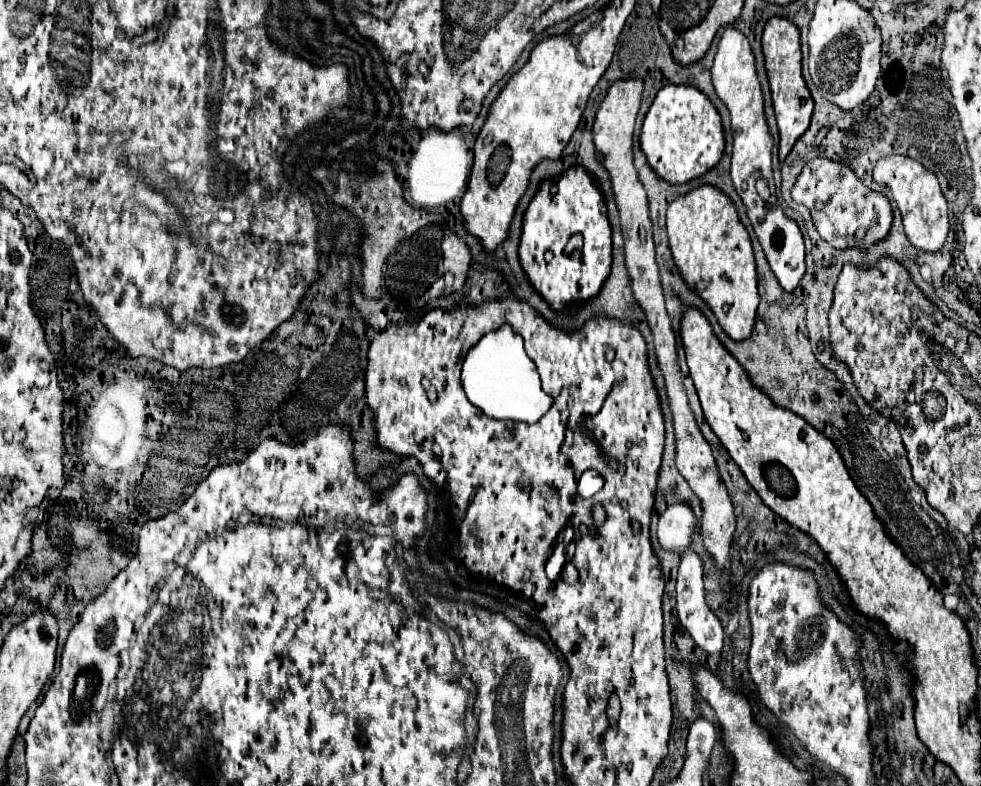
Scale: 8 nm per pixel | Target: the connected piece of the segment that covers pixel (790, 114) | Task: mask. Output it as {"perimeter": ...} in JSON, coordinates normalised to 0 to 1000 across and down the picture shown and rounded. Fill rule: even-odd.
{"perimeter":[[[787,22],[779,34],[777,67],[779,67],[779,85],[785,106],[793,169],[795,169],[793,202],[799,205],[805,190],[809,187],[809,182],[813,179],[813,174],[824,164],[828,149],[828,121],[818,101],[818,67],[815,67],[813,34],[799,22]]]}

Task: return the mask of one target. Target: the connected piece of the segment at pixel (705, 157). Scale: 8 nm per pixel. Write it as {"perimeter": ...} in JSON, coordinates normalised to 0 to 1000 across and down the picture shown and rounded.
{"perimeter":[[[679,108],[675,111],[659,149],[652,167],[652,187],[661,202],[661,210],[679,233],[699,233],[724,218],[736,200],[738,167],[734,146],[724,126],[701,108]]]}

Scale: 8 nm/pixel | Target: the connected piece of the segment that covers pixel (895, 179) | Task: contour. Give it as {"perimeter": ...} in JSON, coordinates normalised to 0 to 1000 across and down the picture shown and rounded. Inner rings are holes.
{"perimeter":[[[907,197],[893,207],[889,225],[893,233],[899,233],[907,240],[913,263],[919,271],[922,294],[930,314],[938,319],[956,319],[966,299],[966,261],[958,243],[954,223],[930,200]]]}

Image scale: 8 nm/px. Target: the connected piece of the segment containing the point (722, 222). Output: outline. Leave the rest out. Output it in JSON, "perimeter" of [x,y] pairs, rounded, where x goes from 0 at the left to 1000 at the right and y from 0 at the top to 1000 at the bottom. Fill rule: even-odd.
{"perimeter":[[[716,235],[691,251],[681,263],[679,291],[687,335],[699,363],[720,383],[744,431],[760,434],[771,411],[775,375],[771,368],[767,309],[746,256],[726,235]],[[738,391],[742,391],[742,396],[738,396]]]}

